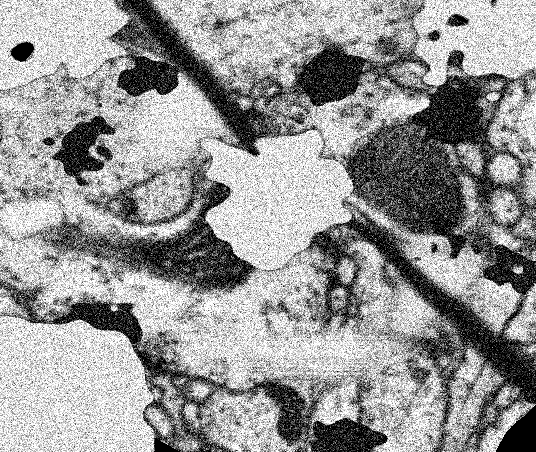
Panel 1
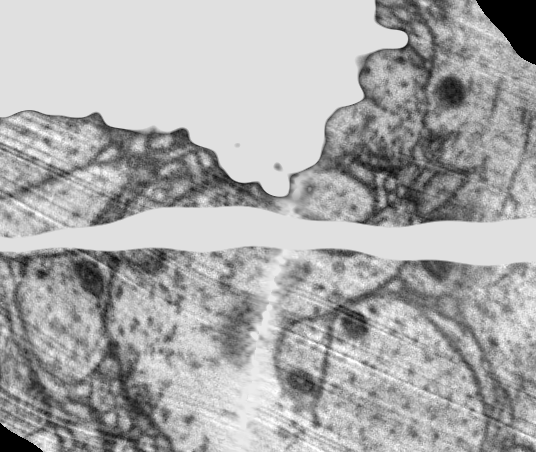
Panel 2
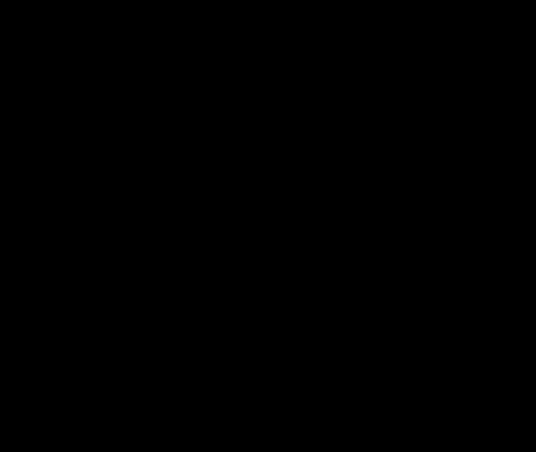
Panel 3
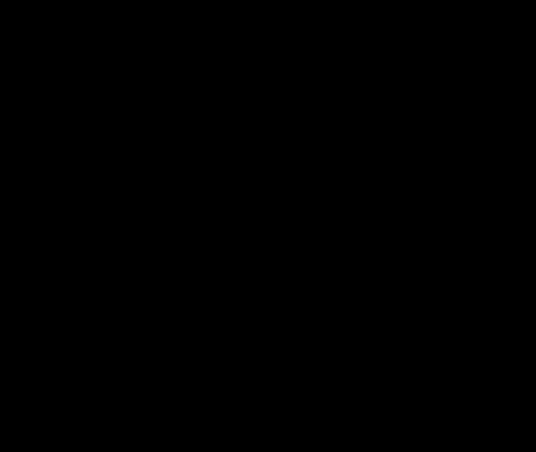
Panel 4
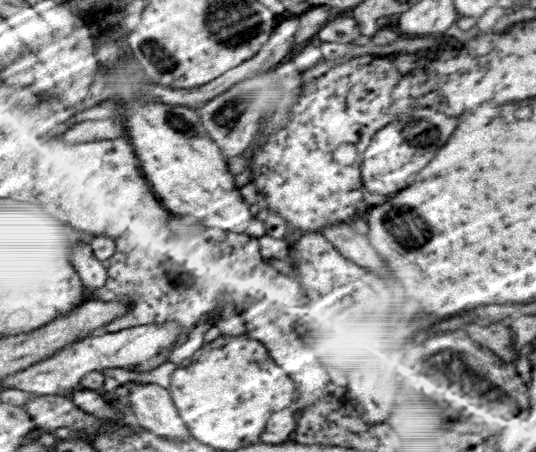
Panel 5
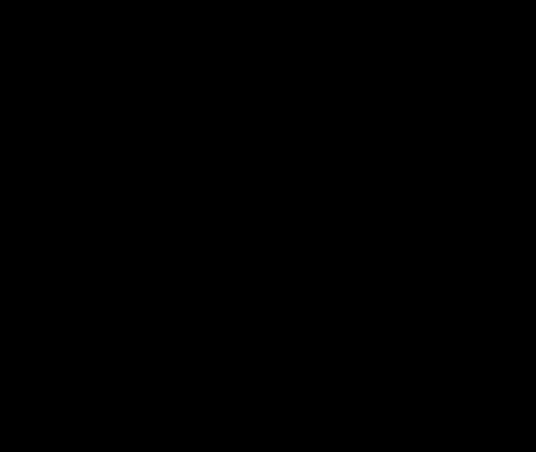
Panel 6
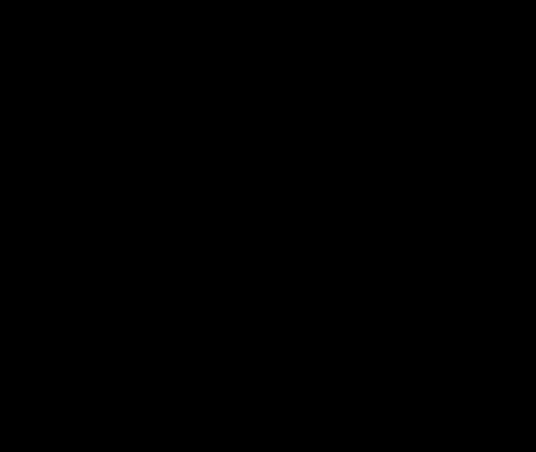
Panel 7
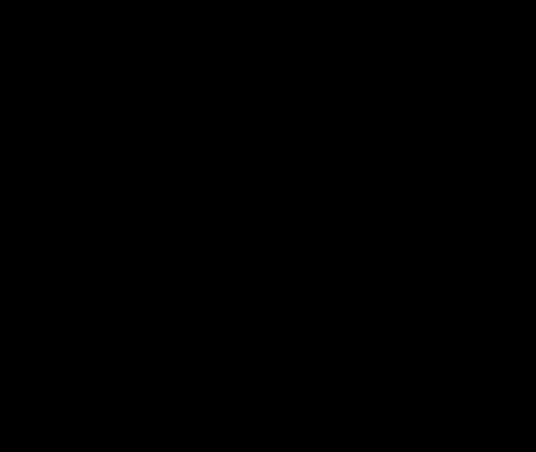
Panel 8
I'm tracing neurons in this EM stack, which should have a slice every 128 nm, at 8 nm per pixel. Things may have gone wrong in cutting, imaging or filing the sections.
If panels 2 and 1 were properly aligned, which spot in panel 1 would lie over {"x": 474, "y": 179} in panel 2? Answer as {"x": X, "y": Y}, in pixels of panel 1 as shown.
{"x": 228, "y": 45}

